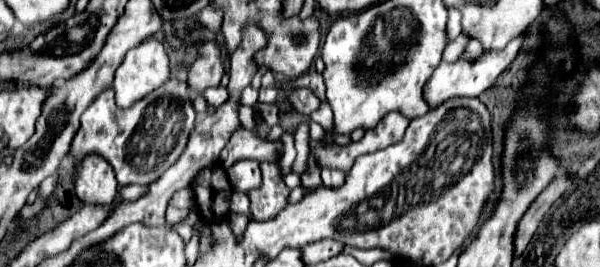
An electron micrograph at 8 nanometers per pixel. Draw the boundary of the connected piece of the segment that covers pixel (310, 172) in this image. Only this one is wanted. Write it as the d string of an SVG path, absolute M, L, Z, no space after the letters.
M309 157L309 169L303 173L303 177L301 177L301 185L305 187L305 189L317 189L319 185L321 185L321 177L319 177L319 167L315 165L315 161L313 161L313 157Z

